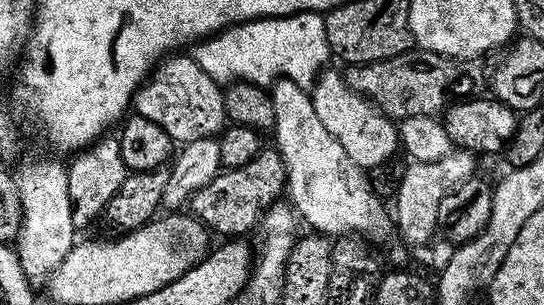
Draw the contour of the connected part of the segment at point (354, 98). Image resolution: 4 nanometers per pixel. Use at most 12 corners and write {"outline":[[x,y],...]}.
{"outline":[[321,71],[314,112],[359,167],[371,170],[399,149],[397,125]]}

